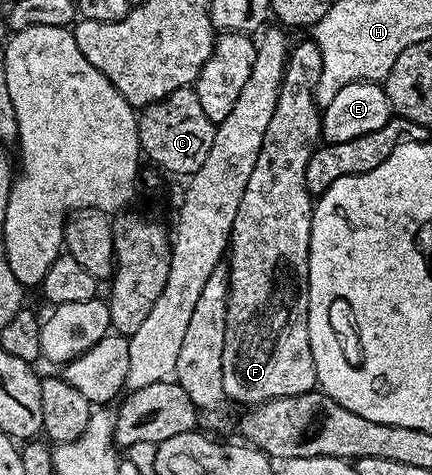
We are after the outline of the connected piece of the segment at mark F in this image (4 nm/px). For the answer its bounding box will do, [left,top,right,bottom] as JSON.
[224,38,322,406]

